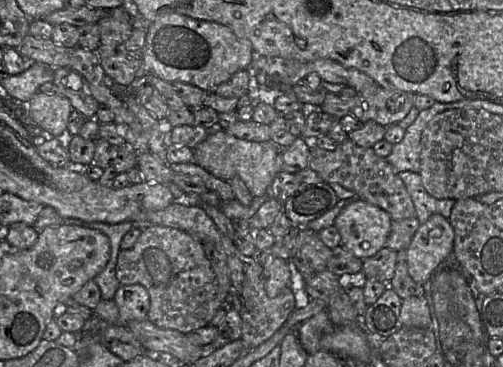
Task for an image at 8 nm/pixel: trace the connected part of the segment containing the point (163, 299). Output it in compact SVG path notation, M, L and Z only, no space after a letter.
M155 224L142 229L132 248L119 251L116 278L121 285L140 284L147 290L150 298L147 320L159 328L184 334L208 325L227 297L227 293L224 293L218 284L203 244L185 231Z

